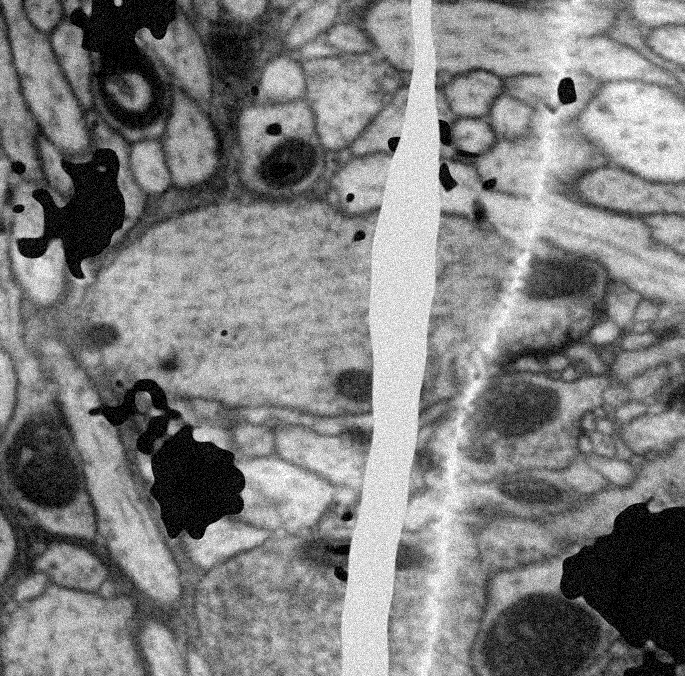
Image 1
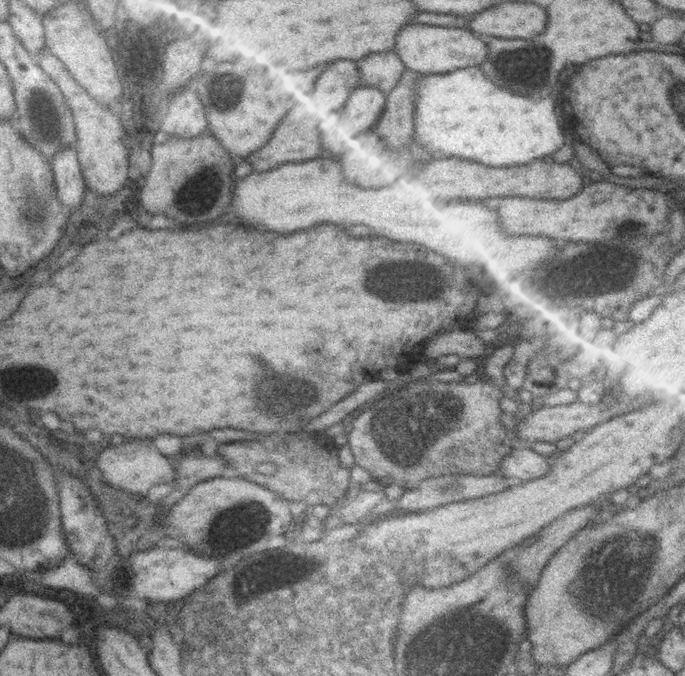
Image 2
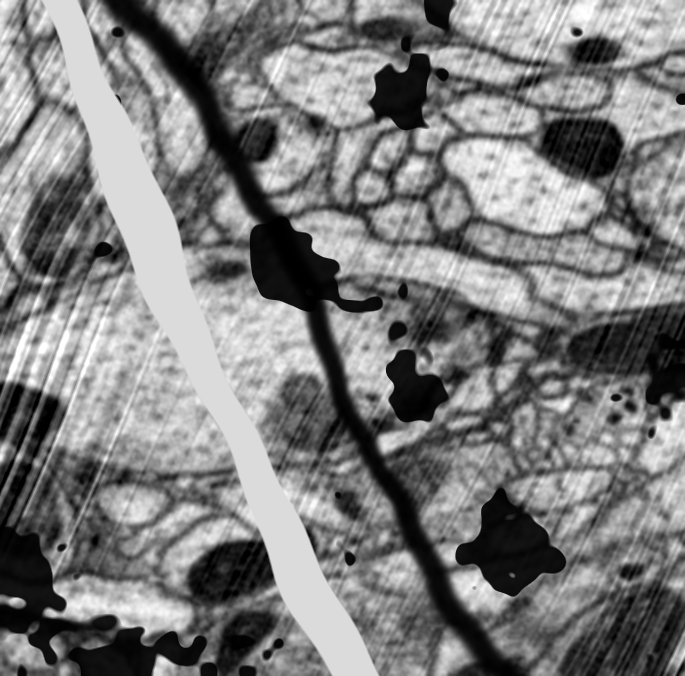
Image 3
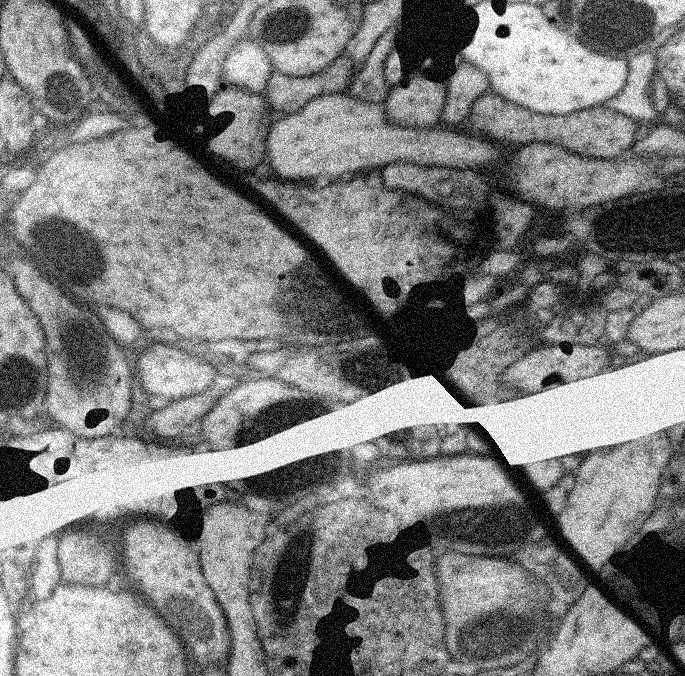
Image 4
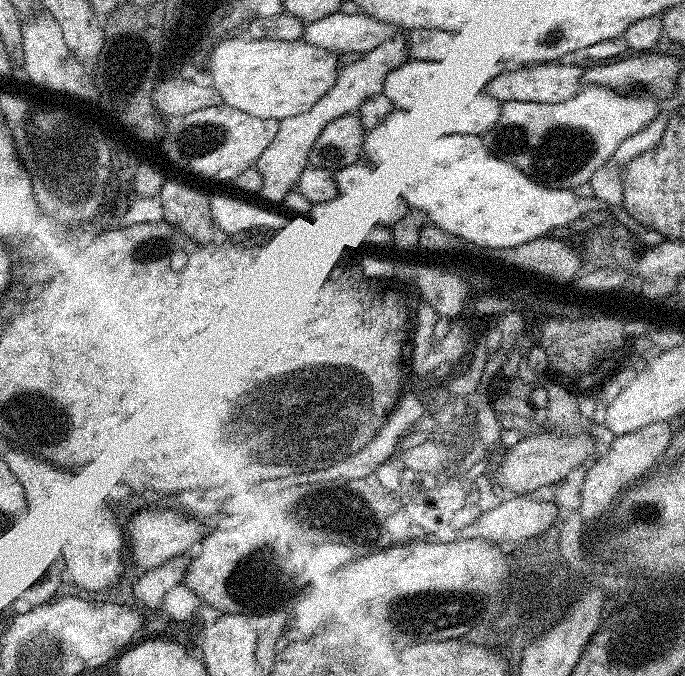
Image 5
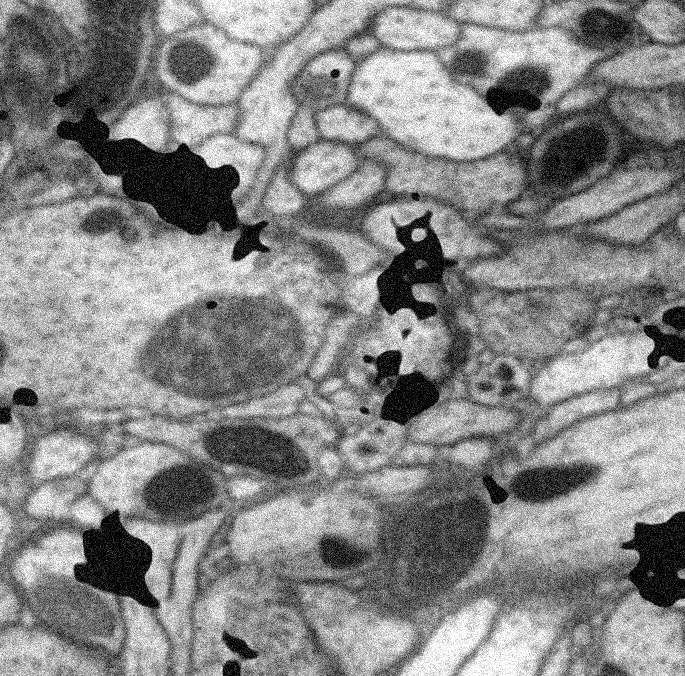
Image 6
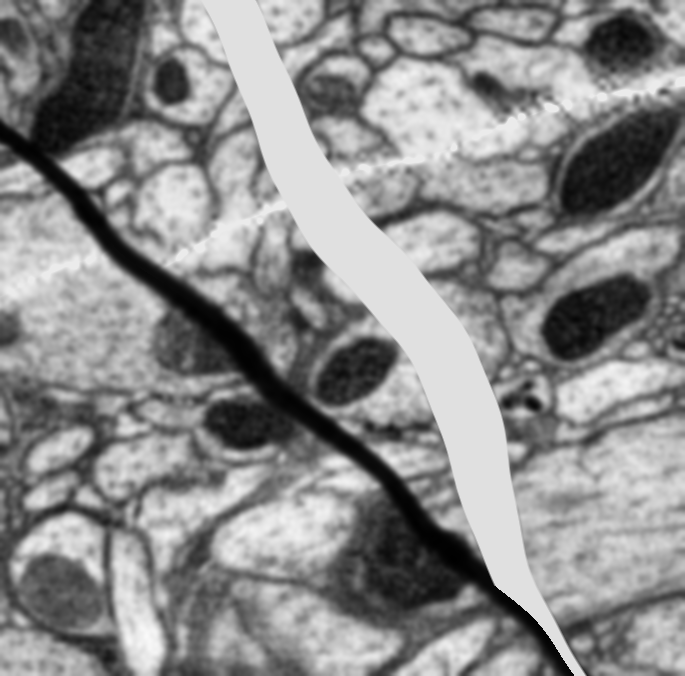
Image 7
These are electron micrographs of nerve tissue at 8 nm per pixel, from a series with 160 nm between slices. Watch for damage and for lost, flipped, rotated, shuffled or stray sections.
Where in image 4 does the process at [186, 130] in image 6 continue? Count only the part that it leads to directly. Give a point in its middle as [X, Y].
[288, 95]

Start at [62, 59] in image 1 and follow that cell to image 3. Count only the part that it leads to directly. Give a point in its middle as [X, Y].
[52, 66]

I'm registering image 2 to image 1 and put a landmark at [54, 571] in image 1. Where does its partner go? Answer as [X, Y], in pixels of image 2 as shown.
[23, 614]

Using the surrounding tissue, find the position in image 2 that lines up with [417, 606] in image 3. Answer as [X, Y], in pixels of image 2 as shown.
[366, 581]

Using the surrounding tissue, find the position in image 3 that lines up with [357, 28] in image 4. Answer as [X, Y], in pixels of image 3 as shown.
[313, 151]

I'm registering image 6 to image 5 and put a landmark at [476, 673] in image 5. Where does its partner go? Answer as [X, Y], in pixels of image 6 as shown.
[398, 611]

